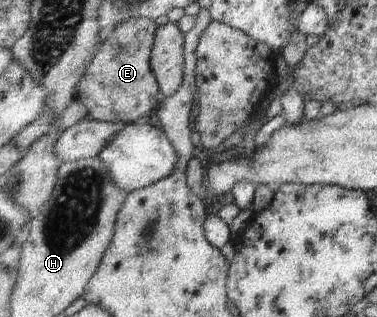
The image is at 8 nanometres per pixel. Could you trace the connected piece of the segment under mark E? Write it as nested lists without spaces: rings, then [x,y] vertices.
[[[130,18],[109,34],[100,45],[86,68],[82,81],[77,86],[76,98],[82,100],[88,108],[88,113],[95,121],[110,122],[111,124],[134,123],[134,120],[144,116],[151,116],[160,106],[160,91],[158,80],[151,66],[151,57],[159,26],[154,19]]]

